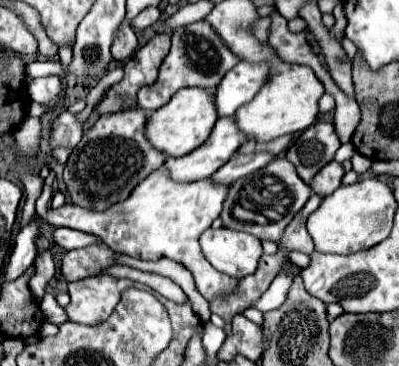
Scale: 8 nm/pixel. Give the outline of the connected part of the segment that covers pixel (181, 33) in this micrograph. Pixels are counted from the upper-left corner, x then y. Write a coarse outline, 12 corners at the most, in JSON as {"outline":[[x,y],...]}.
{"outline":[[209,23],[175,29],[153,85],[137,105],[149,113],[183,87],[213,91],[241,61]]}

